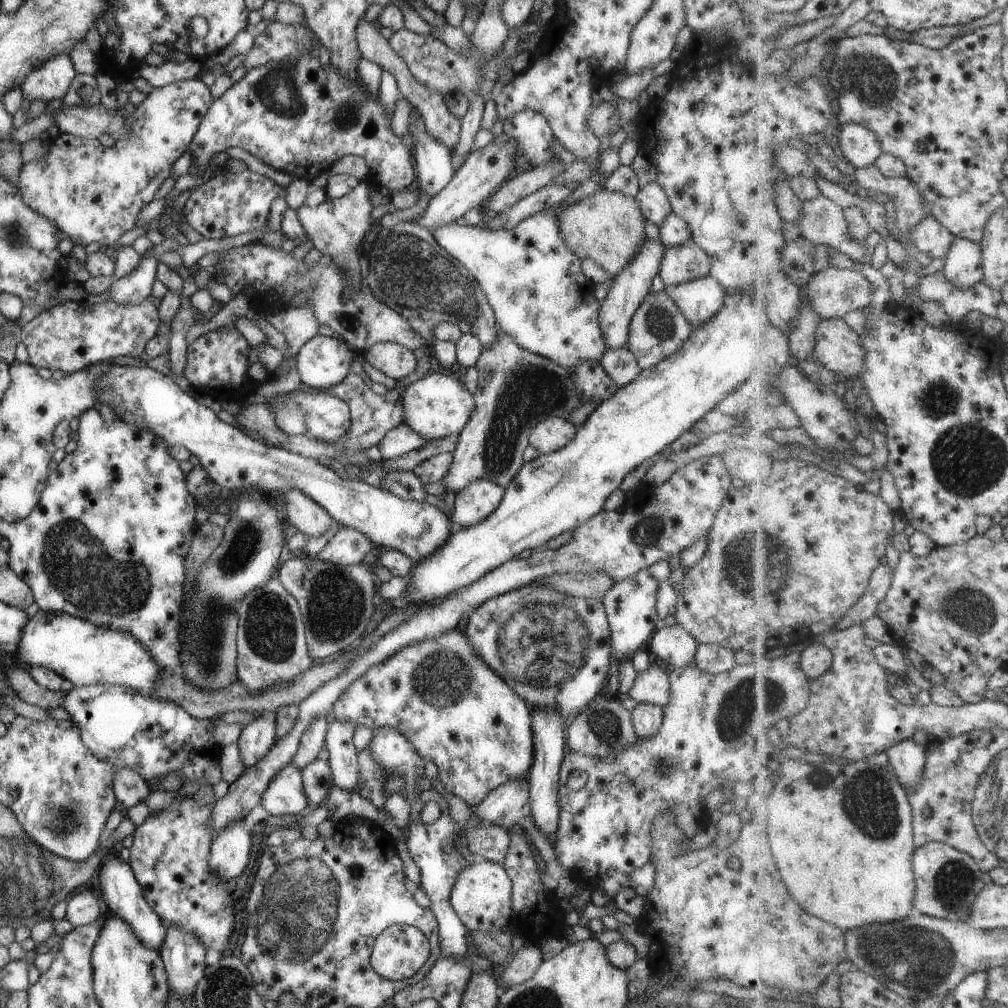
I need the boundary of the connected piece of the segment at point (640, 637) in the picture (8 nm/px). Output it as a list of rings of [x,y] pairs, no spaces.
[[[641,569],[629,578],[613,582],[601,598],[600,603],[603,605],[608,622],[610,653],[613,654],[613,657],[610,657],[612,667],[615,667],[617,662],[630,658],[634,650],[645,644],[647,636],[653,632],[653,626],[658,618],[656,615],[657,587],[657,580],[649,575],[646,569]]]

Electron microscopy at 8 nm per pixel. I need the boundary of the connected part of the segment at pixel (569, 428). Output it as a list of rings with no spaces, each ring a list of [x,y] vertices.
[[[547,417],[535,423],[528,430],[528,444],[539,455],[563,448],[573,437],[578,425],[572,425],[559,417]]]

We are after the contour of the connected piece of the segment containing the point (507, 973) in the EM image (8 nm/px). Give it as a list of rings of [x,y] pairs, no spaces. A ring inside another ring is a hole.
[[[535,945],[520,946],[503,971],[503,985],[513,986],[525,982],[537,970],[541,961],[541,951]]]

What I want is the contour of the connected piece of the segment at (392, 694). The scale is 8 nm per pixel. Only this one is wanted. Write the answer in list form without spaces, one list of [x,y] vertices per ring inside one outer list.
[[[457,627],[450,628],[447,632],[439,636],[428,639],[421,639],[406,645],[403,645],[397,652],[391,656],[386,656],[381,662],[367,667],[363,674],[353,679],[343,692],[334,700],[331,706],[330,718],[340,721],[353,723],[355,726],[361,725],[376,729],[379,727],[392,728],[395,732],[401,733],[413,747],[413,750],[424,760],[424,762],[433,762],[438,770],[436,779],[441,782],[443,788],[457,798],[465,802],[468,807],[474,807],[482,798],[487,796],[497,785],[503,784],[507,779],[516,779],[525,777],[527,779],[529,767],[531,764],[533,739],[532,722],[530,719],[530,710],[526,702],[517,696],[511,689],[508,680],[500,673],[494,673],[470,647],[470,642],[466,639],[466,634]]]

